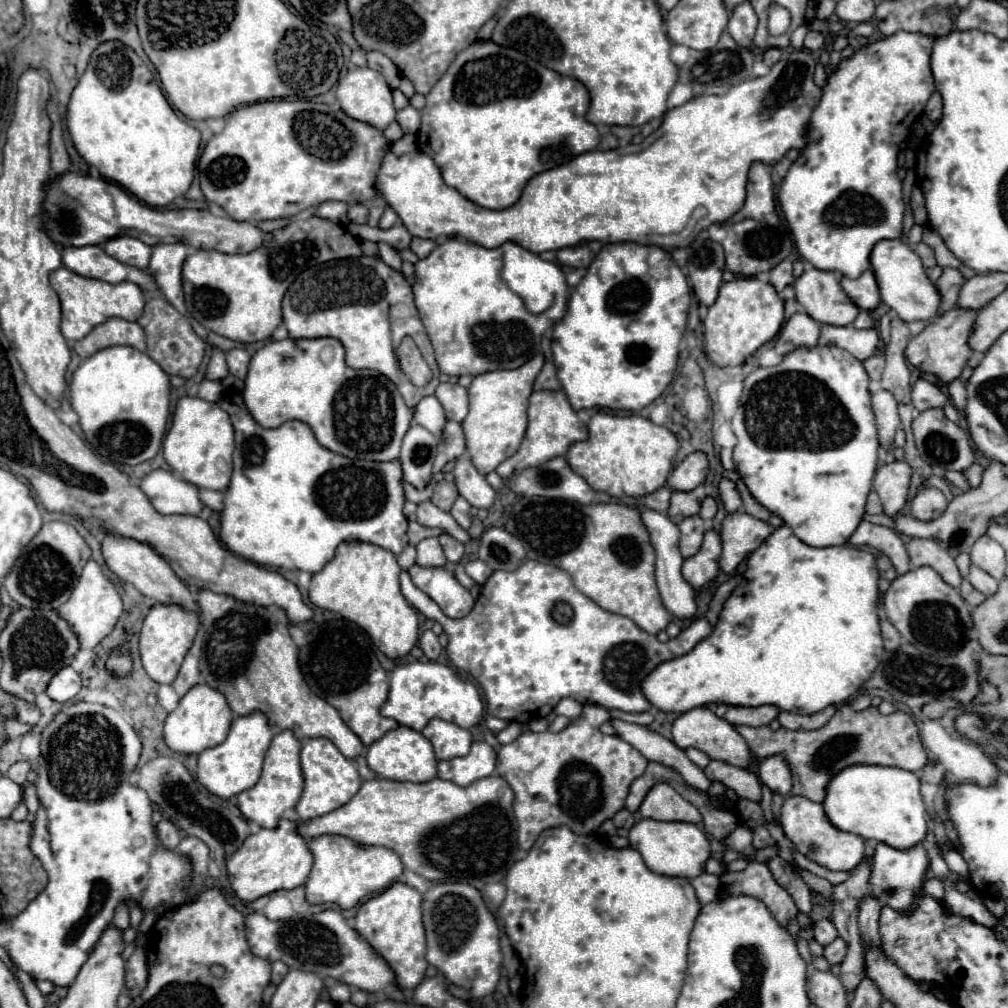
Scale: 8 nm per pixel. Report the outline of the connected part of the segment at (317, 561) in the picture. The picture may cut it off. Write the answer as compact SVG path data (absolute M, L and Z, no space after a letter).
M227 393L221 401L219 407L225 409L231 417L231 423L235 427L235 453L233 453L233 475L231 475L231 483L225 491L225 509L221 513L221 539L223 543L237 555L257 563L257 565L269 565L269 567L285 567L285 569L299 569L299 571L307 571L307 573L319 573L325 563L329 559L333 559L335 549L345 543L345 541L363 541L363 543L373 543L377 547L383 547L387 551L391 551L393 555L399 555L405 547L407 547L407 517L403 515L403 505L407 501L405 497L405 489L403 489L403 469L401 469L401 461L363 461L363 459L349 459L343 457L339 453L333 453L329 449L325 449L313 435L311 427L303 421L287 421L283 423L279 429L265 429L261 427L251 413L247 411L241 393Z

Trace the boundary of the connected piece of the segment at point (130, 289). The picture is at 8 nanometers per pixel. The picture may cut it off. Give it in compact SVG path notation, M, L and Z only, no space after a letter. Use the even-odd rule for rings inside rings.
M67 267L53 271L49 275L49 279L51 279L51 287L57 291L57 295L61 299L61 311L63 311L61 333L69 341L83 339L93 327L97 327L99 323L103 323L109 317L121 317L127 321L137 321L143 313L145 297L143 297L143 291L135 283L109 285L109 283L103 283L97 279L81 277L77 273L69 271Z

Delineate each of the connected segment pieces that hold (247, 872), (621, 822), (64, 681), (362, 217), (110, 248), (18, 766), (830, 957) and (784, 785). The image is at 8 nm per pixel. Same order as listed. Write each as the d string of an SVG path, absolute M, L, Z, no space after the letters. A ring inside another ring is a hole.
M281 819L273 829L261 829L259 833L249 835L245 843L227 857L227 879L235 899L255 901L273 891L301 887L309 877L311 865L313 855L307 851L305 839L297 835L295 821Z
M621 809L621 811L617 811L617 815L613 817L613 823L615 823L617 827L629 829L629 827L635 823L635 817L633 817L633 813L631 813L631 811L627 811L627 809Z
M65 667L61 669L49 683L47 687L47 695L53 699L53 701L69 701L73 699L81 689L81 677L77 671L73 671L71 667Z
M349 205L349 219L353 221L353 223L367 223L367 215L369 215L369 209L367 209L367 205Z
M115 237L111 241L105 243L105 253L115 257L117 261L125 263L125 265L135 265L141 269L147 269L153 247L149 247L147 243L135 239L135 237Z
M17 761L17 763L13 763L13 765L9 767L7 777L13 779L15 783L19 783L19 785L25 785L29 771L31 771L31 763L29 763L29 761Z
M837 937L833 943L829 943L829 945L825 947L825 959L827 959L831 965L841 963L841 961L845 959L845 953L847 953L847 943L845 943L841 937Z
M769 755L759 765L759 779L773 793L787 797L791 793L791 769L783 755Z

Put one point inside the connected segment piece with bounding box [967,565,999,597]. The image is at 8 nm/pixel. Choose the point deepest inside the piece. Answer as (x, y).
(981, 580)

